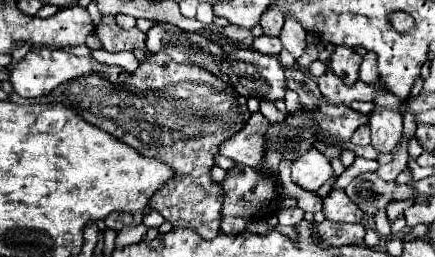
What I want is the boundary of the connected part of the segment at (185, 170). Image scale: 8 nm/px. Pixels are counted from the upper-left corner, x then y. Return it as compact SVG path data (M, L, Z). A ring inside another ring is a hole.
M102 16L102 22L96 24L96 34L102 42L102 48L108 52L132 52L134 48L144 50L140 66L128 74L124 82L112 84L104 76L88 74L60 84L48 96L34 102L60 102L62 106L82 116L86 122L132 146L142 156L154 156L172 166L176 170L176 178L154 194L150 208L160 212L164 220L172 224L172 228L194 230L204 240L216 238L220 234L218 226L222 198L218 198L220 188L214 188L210 170L214 166L218 146L240 132L246 120L250 120L250 112L244 110L246 98L238 96L228 84L202 68L178 64L170 60L166 52L148 52L146 34L138 28L118 28L114 16ZM206 194L212 194L212 198Z

